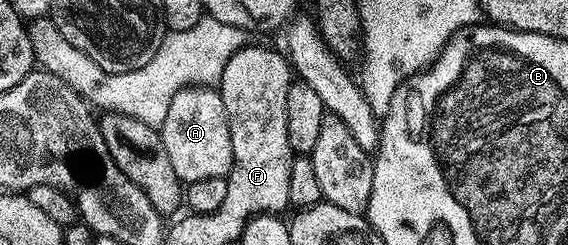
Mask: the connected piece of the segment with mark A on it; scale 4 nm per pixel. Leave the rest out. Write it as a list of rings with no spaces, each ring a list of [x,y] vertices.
[[[184,87],[173,95],[161,127],[165,152],[180,182],[228,177],[233,167],[233,143],[225,103],[215,87]]]

